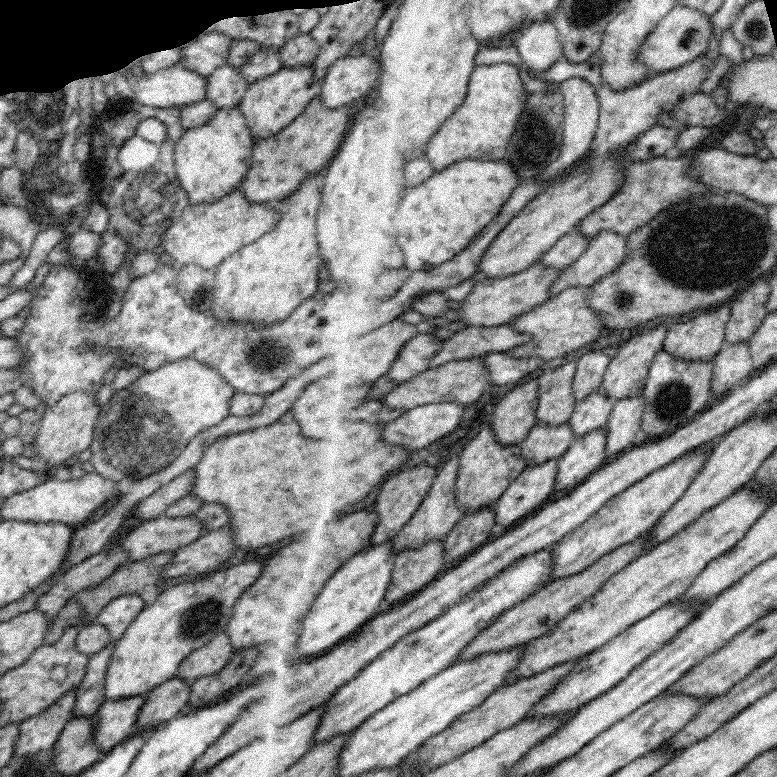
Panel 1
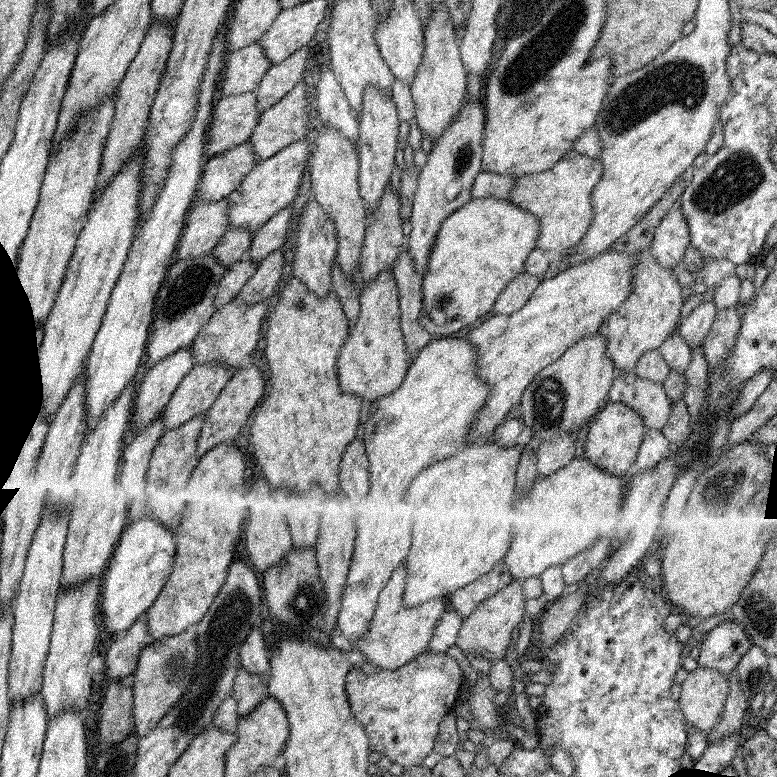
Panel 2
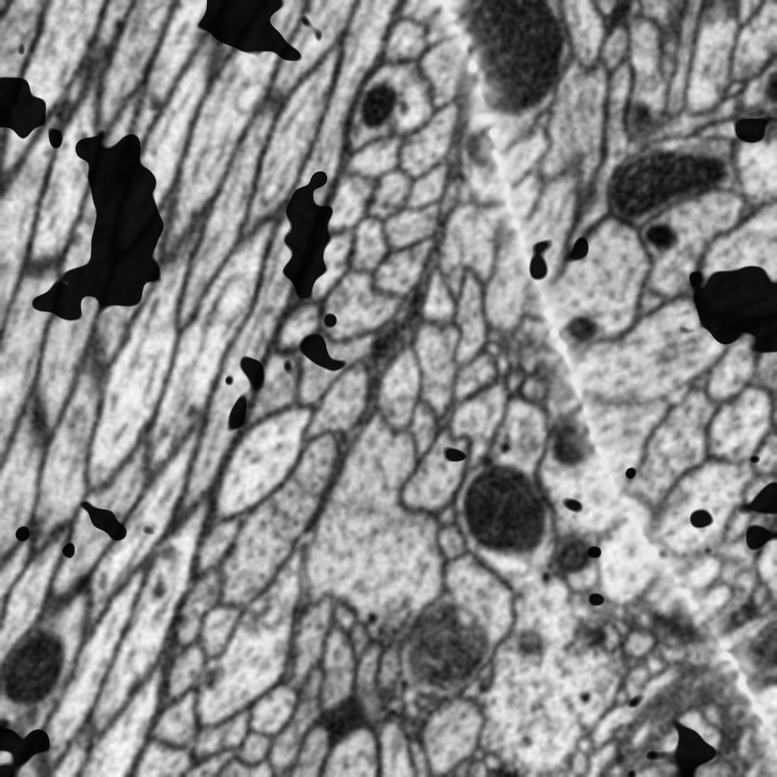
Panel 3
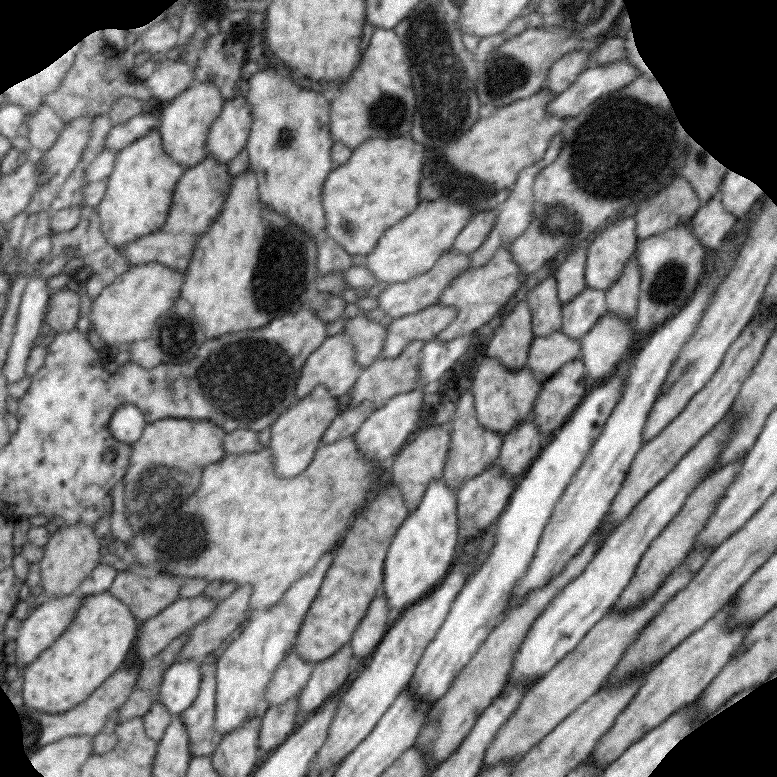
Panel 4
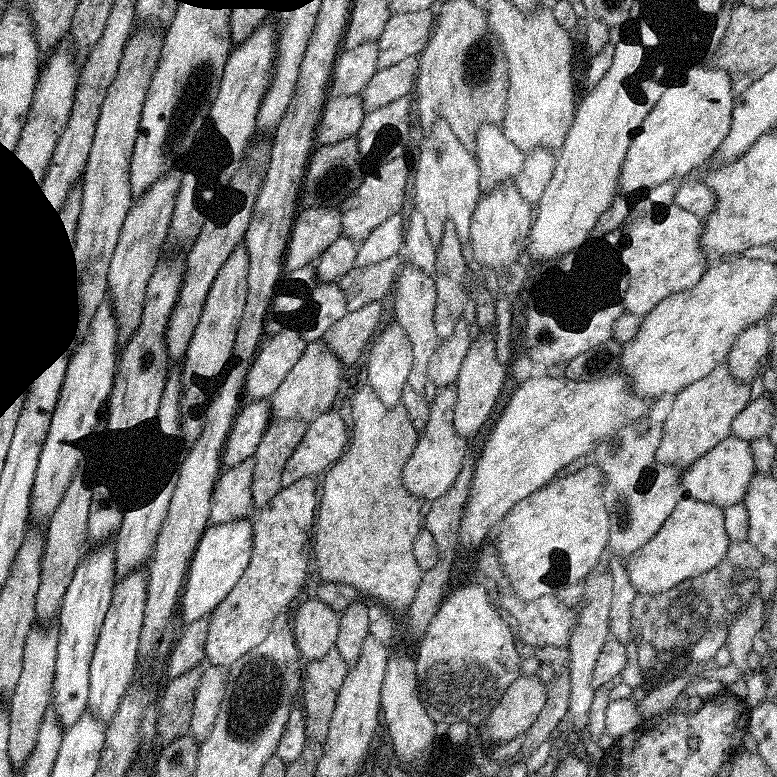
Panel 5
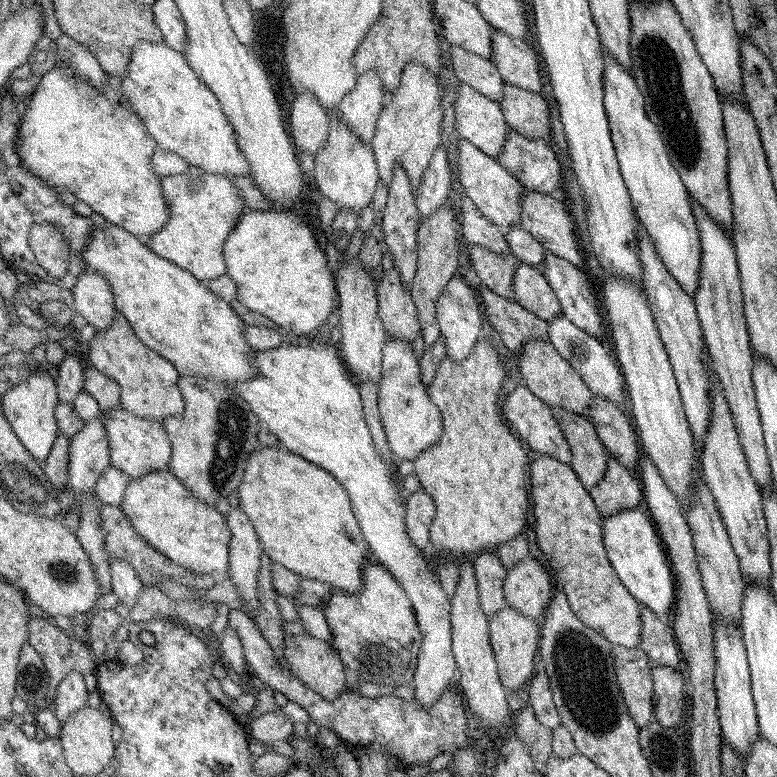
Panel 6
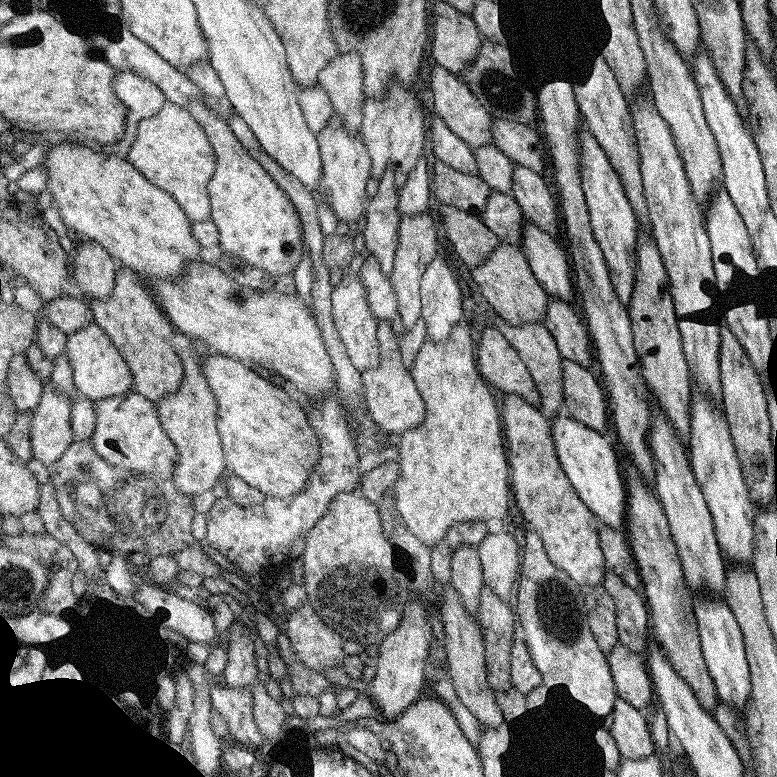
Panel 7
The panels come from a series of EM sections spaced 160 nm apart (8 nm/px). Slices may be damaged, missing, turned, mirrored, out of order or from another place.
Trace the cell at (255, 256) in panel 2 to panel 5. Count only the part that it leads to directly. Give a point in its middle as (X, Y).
(386, 242)

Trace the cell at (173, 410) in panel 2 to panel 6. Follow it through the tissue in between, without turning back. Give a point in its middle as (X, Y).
(543, 370)

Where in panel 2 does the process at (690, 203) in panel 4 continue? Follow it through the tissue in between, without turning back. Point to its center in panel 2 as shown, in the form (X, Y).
(287, 123)

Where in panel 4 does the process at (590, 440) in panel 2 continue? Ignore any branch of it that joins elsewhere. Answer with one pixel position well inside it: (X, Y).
(183, 124)

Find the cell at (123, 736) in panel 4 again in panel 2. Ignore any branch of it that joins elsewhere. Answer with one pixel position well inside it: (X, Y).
(198, 776)

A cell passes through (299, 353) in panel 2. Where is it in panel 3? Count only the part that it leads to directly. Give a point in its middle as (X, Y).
(383, 561)

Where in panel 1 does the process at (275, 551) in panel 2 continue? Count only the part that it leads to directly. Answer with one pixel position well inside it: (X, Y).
(215, 547)

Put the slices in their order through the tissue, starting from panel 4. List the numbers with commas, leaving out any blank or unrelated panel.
4, 3, 1, 7, 5, 6, 2

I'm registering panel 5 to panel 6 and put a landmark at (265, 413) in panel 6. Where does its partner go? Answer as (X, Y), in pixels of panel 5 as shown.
(578, 442)

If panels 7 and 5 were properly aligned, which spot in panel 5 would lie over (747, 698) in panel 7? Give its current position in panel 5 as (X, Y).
(65, 763)

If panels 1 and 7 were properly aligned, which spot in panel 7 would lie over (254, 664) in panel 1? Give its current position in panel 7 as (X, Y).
(612, 565)

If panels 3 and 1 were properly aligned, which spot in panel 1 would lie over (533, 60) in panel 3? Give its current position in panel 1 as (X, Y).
(676, 224)

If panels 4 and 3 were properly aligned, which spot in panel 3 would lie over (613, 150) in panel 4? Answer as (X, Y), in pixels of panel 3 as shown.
(526, 66)

